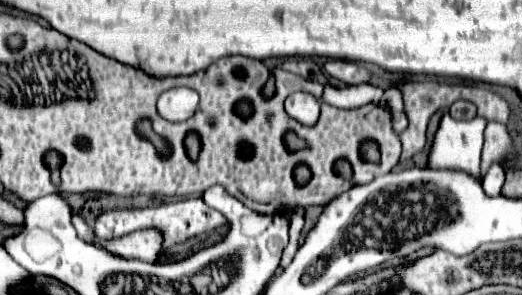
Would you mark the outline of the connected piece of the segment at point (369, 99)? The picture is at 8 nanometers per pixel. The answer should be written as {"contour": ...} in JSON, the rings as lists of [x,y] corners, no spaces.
{"contour":[[[368,83],[341,89],[328,84],[324,87],[322,101],[340,109],[356,109],[366,103],[378,103],[383,94],[382,88]]]}

